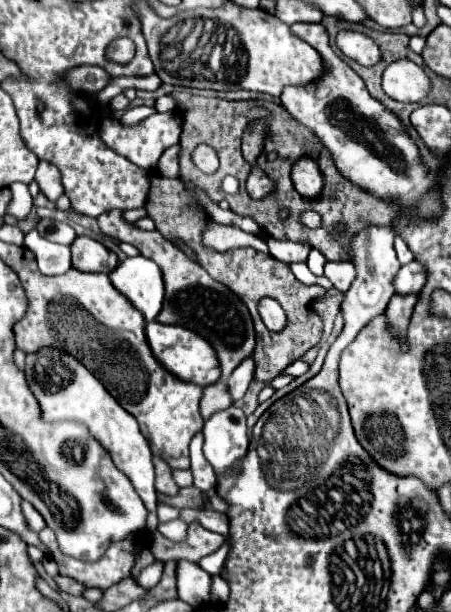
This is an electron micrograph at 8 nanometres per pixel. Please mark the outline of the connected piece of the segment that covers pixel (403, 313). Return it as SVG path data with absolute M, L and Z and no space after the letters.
M395 295L391 301L389 301L389 307L385 311L387 315L387 321L389 321L389 327L397 333L397 335L403 335L407 325L409 325L409 317L413 313L413 307L417 303L417 297L419 295Z

